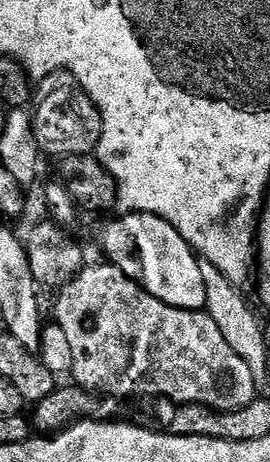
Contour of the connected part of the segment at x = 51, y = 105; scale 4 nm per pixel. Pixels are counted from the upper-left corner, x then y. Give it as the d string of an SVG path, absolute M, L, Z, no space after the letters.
M56 71L40 80L39 91L49 95L32 112L34 137L47 156L88 155L96 148L101 129L101 114L91 97L84 94L77 78L70 71Z

